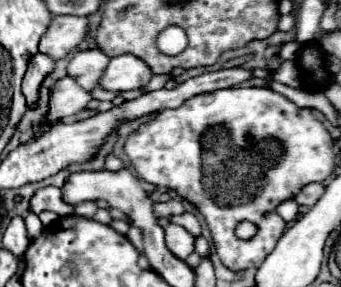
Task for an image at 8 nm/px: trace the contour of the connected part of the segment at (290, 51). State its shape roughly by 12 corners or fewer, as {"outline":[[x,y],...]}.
{"outline":[[297,41],[285,43],[279,49],[283,59],[295,61],[301,45]]}

